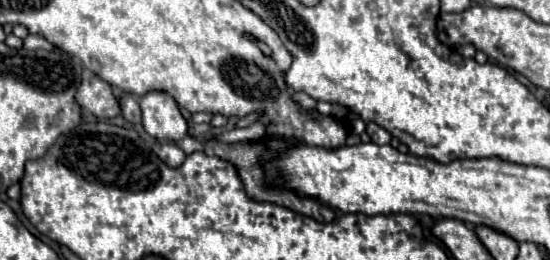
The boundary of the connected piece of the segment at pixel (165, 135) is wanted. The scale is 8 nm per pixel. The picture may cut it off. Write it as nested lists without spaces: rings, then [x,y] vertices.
[[[161,91],[139,97],[143,127],[157,141],[179,141],[187,135],[187,119],[181,115],[175,99]]]

